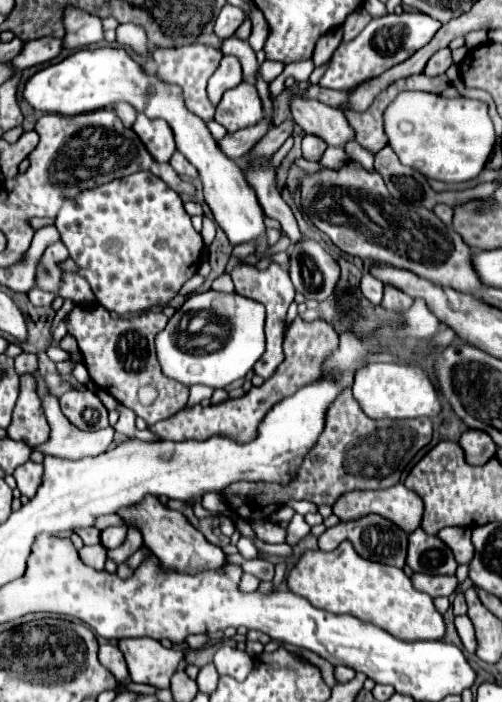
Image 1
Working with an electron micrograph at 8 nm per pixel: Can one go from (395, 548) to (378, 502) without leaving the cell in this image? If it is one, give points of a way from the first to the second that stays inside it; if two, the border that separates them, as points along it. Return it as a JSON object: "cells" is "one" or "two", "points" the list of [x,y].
{"cells":"two","points":[[341,522],[360,519],[364,515],[378,514],[389,519],[409,534]]}

